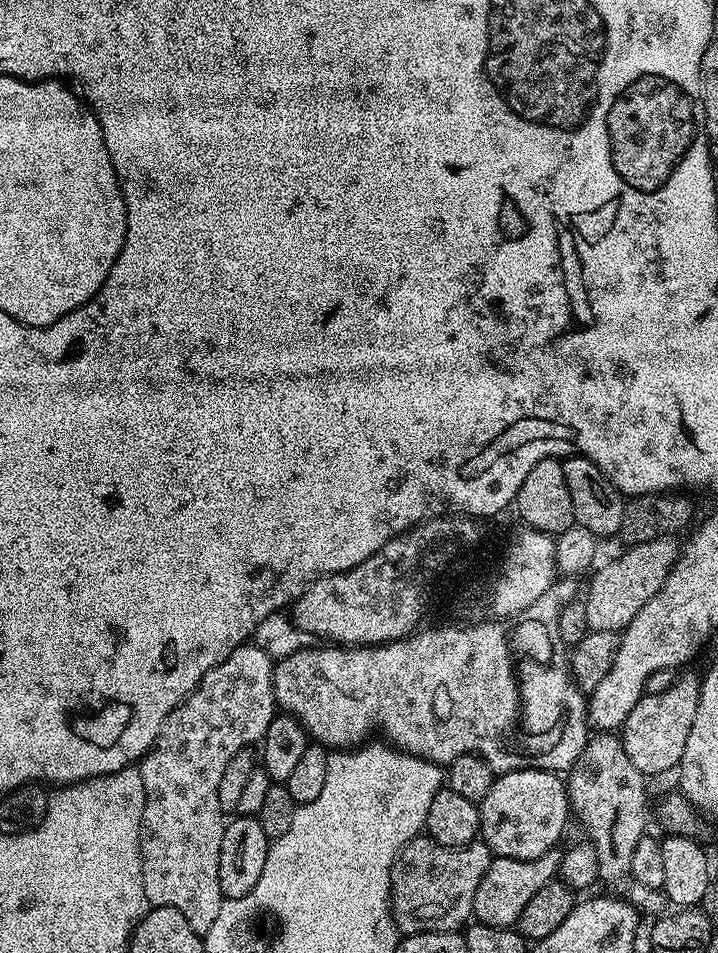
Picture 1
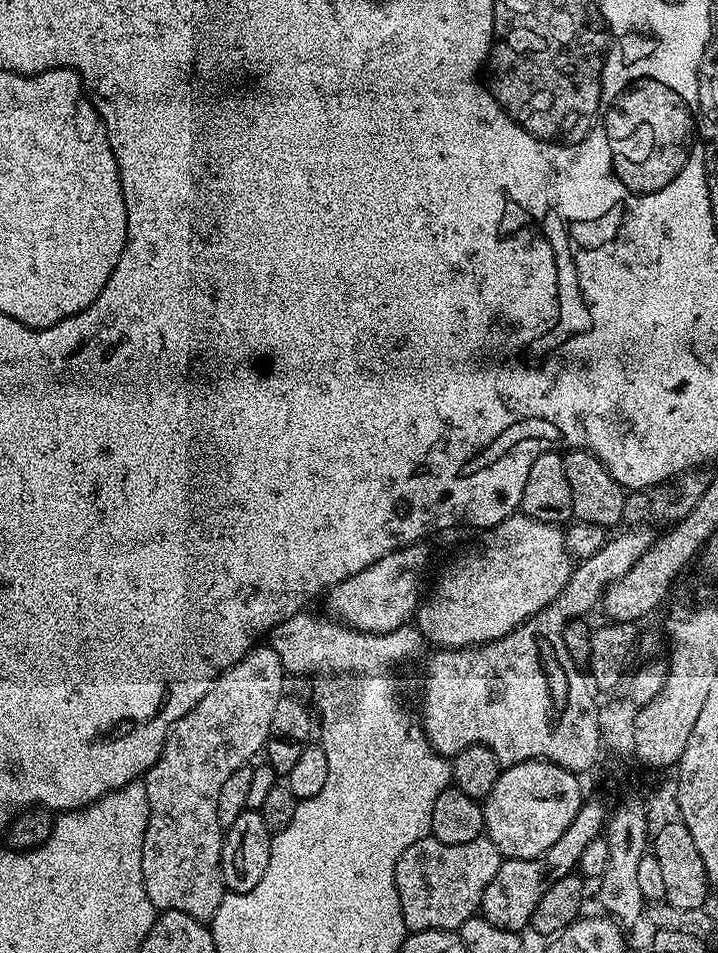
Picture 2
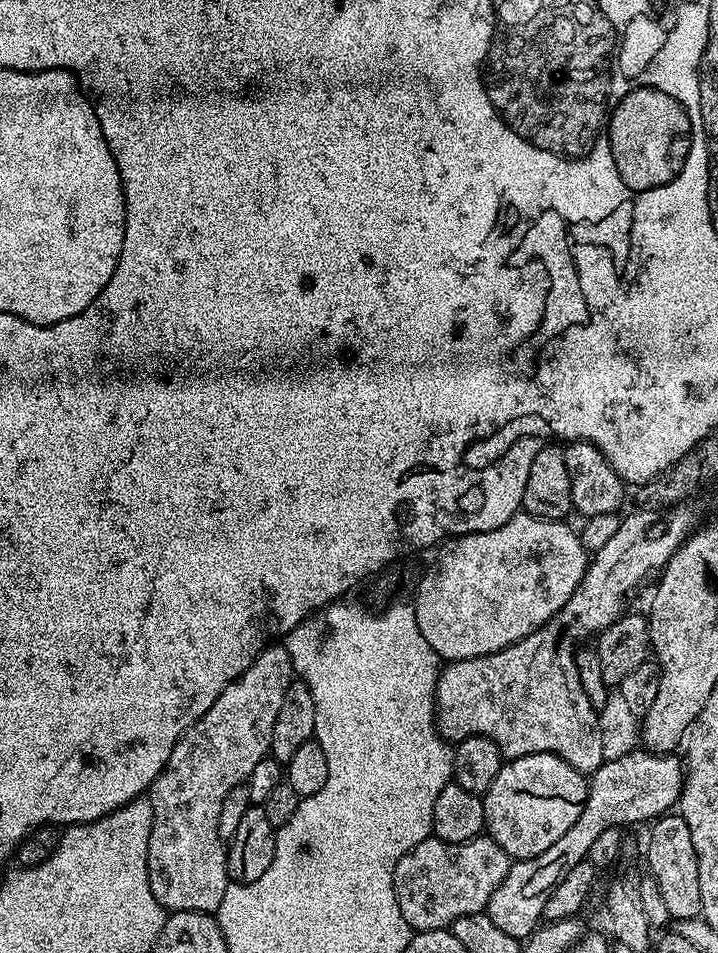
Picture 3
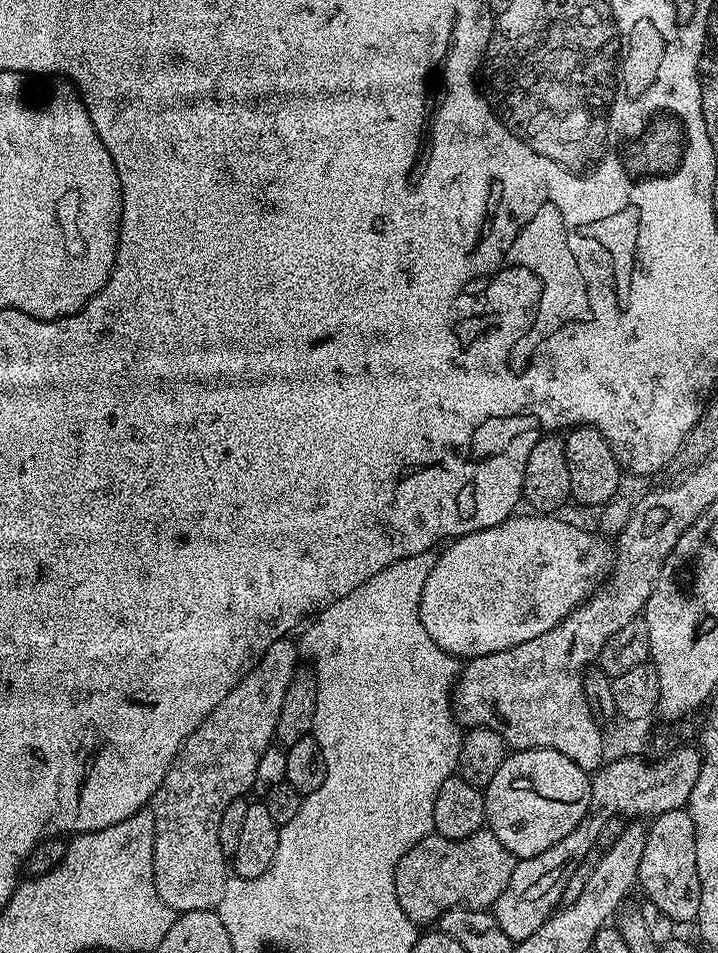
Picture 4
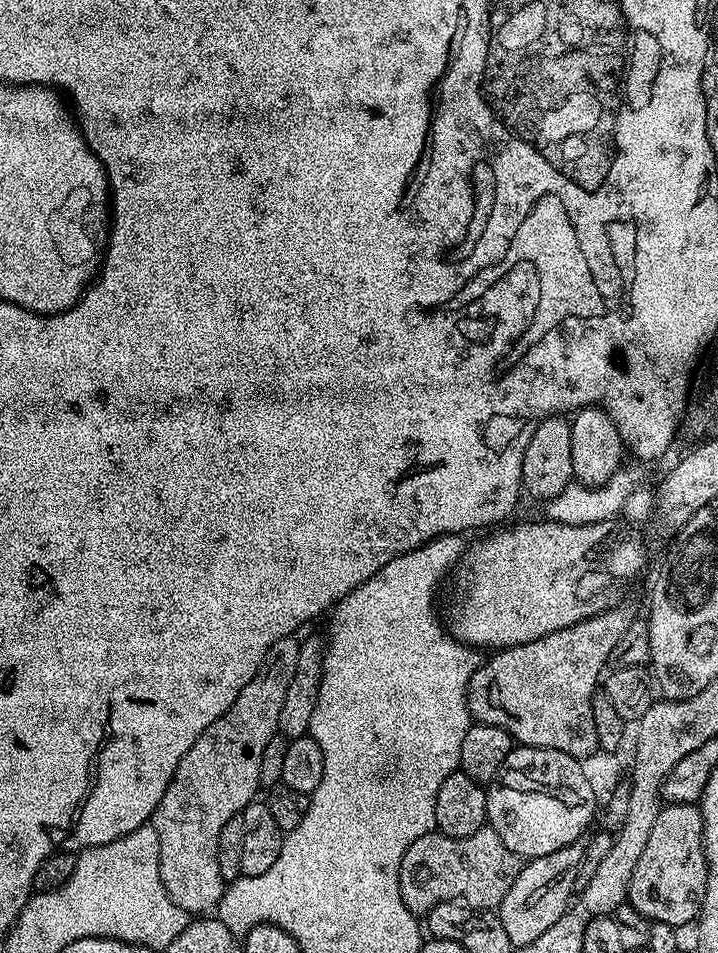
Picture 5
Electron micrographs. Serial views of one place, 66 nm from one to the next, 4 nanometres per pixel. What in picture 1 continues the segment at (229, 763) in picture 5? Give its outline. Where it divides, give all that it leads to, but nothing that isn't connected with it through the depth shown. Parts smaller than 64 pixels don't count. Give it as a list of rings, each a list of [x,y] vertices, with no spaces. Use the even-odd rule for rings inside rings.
[[[255,642],[240,645],[230,658],[226,658],[226,662],[208,671],[200,685],[168,715],[155,746],[138,764],[142,786],[146,790],[146,806],[142,810],[140,827],[140,857],[146,898],[149,905],[176,908],[182,918],[190,922],[193,930],[201,934],[210,930],[225,899],[218,882],[218,854],[222,850],[226,813],[218,802],[218,782],[222,782],[226,762],[230,762],[234,754],[259,745],[266,734],[266,726],[270,726],[272,717],[277,715],[273,667],[273,657],[268,656],[266,650],[258,650]]]

